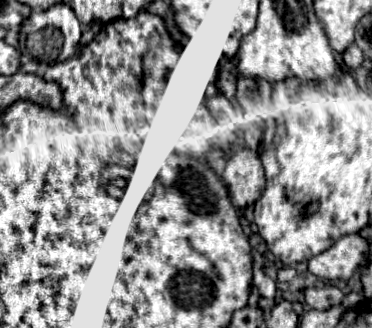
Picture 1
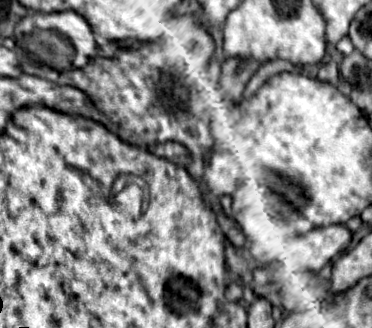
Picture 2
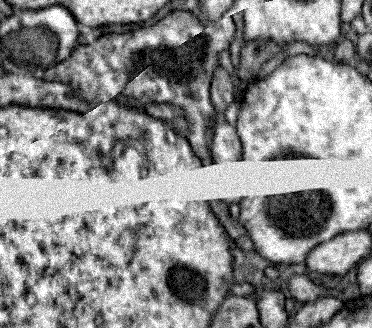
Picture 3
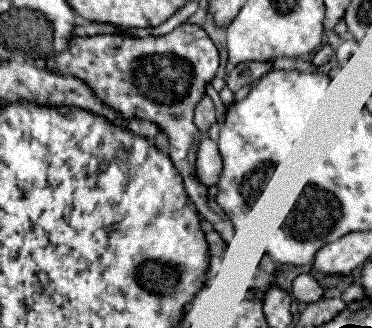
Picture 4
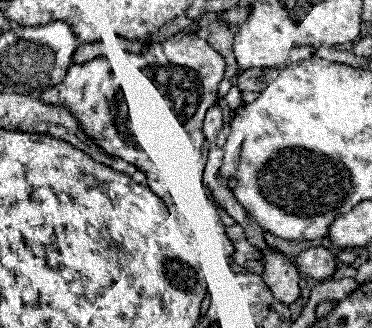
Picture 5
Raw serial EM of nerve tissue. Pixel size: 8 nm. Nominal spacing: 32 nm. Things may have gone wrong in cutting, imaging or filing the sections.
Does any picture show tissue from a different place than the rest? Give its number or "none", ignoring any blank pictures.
none

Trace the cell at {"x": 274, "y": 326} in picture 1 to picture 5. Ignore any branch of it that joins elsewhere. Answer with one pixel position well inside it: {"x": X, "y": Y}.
{"x": 168, "y": 95}

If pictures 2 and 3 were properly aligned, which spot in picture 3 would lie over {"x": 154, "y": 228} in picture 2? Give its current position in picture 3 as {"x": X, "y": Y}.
{"x": 156, "y": 218}

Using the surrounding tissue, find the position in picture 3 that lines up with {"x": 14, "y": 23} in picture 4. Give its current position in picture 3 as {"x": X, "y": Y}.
{"x": 22, "y": 39}

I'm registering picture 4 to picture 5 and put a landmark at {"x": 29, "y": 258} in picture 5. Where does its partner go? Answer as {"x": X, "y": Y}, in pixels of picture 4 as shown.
{"x": 33, "y": 238}

